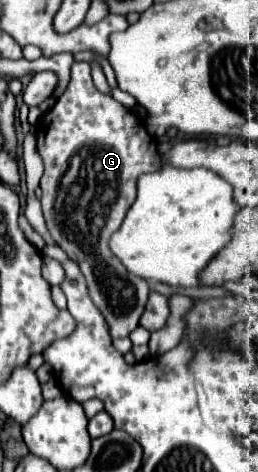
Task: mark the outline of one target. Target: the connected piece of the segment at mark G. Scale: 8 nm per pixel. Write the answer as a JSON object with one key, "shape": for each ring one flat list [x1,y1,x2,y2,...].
{"shape":[[75,62,71,68,71,82,65,92,57,98,55,106,43,114,35,124,37,128,37,148,45,162,45,174,41,178,41,206,51,238,75,260,87,280,89,296,95,306,105,316,111,336,125,338,139,326,139,318,145,310,147,296,151,292,149,282,129,274,123,264,109,250,109,236,121,226,125,212,131,208,137,192,137,178,145,172,155,172,161,168,161,158,157,154,157,140,149,136,143,120,115,98,101,94,89,74,89,62]]}

